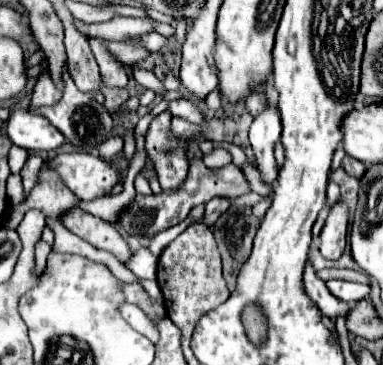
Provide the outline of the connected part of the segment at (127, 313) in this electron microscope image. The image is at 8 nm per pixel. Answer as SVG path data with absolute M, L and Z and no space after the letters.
M124 302L120 306L120 314L122 318L140 334L148 336L152 342L158 340L158 330L154 328L154 324L148 320L148 316L142 312L142 308L138 308L136 304L130 304L130 302Z

